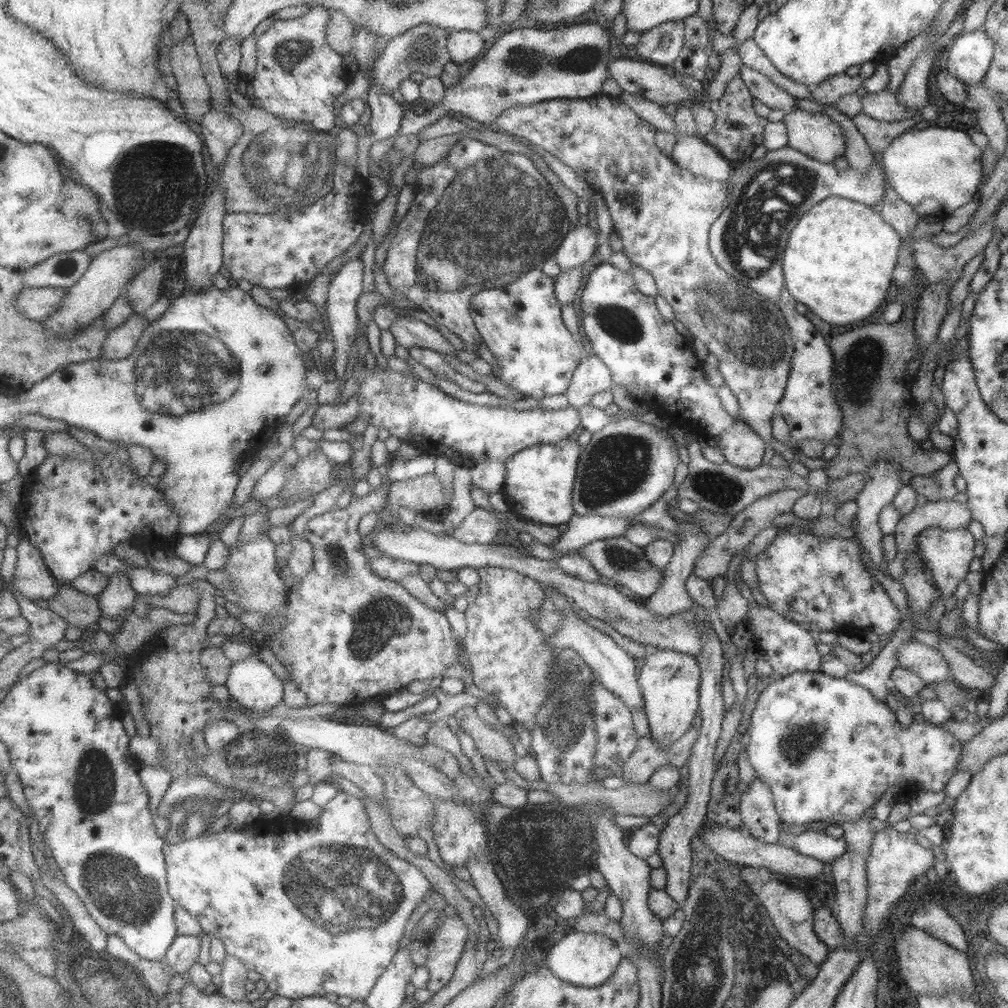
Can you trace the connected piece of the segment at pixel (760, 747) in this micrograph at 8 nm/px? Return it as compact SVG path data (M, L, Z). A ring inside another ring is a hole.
M795 671L791 674L782 676L780 680L769 682L768 685L761 691L757 697L755 708L751 713L751 720L745 733L748 735L747 744L744 746L745 752L747 752L747 760L756 772L756 776L761 778L761 782L769 788L771 796L773 796L773 807L777 817L782 821L784 825L801 825L805 823L812 823L817 821L826 821L829 824L839 825L843 822L854 822L862 818L864 811L868 807L873 807L879 797L889 786L897 784L899 786L901 794L912 794L916 791L925 792L939 792L941 791L947 780L953 776L957 771L957 762L959 762L959 756L961 756L962 742L959 739L955 739L955 735L951 735L947 729L934 725L933 723L922 721L917 723L911 721L907 728L903 729L899 723L895 713L893 713L885 701L879 701L875 699L869 691L865 688L853 684L851 681L845 680L845 678L835 678L829 676L821 671L817 672L801 672Z

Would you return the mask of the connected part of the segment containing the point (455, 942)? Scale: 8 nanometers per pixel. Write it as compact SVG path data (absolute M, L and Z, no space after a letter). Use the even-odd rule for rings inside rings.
M440 910L438 920L443 920L441 929L435 928L437 935L434 940L426 942L428 958L425 965L431 970L428 990L433 994L450 984L466 952L470 936L470 928L461 916L447 916Z

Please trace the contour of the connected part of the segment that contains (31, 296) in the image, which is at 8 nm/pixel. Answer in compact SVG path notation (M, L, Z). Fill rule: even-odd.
M25 287L19 293L17 299L17 308L31 320L45 320L53 315L61 305L67 295L67 288L53 287Z

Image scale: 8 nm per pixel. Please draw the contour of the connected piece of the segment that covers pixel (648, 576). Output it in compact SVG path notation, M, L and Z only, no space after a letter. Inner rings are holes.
M625 538L593 540L574 554L589 558L591 566L595 568L595 572L601 576L601 579L611 582L613 585L621 585L630 589L642 601L653 595L663 579L663 570L657 570L651 562L647 562L647 558L644 558L643 547L635 546L631 542L627 542Z

